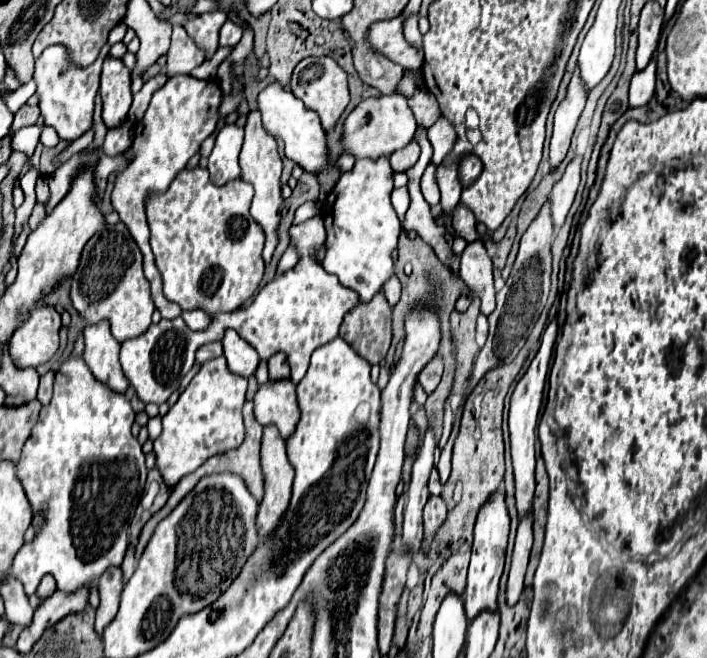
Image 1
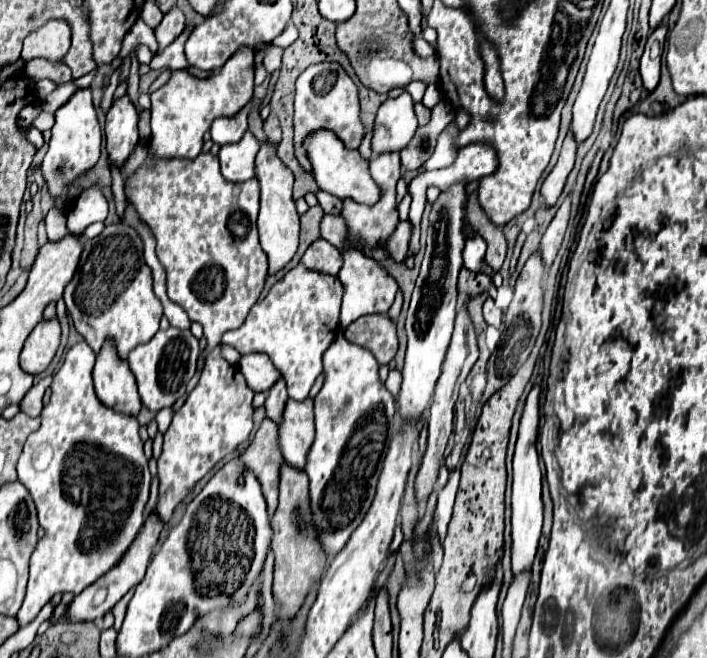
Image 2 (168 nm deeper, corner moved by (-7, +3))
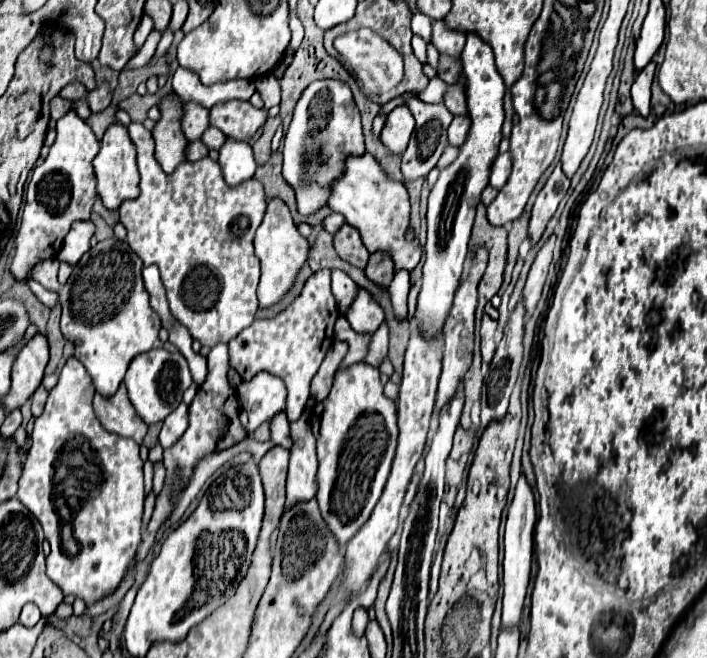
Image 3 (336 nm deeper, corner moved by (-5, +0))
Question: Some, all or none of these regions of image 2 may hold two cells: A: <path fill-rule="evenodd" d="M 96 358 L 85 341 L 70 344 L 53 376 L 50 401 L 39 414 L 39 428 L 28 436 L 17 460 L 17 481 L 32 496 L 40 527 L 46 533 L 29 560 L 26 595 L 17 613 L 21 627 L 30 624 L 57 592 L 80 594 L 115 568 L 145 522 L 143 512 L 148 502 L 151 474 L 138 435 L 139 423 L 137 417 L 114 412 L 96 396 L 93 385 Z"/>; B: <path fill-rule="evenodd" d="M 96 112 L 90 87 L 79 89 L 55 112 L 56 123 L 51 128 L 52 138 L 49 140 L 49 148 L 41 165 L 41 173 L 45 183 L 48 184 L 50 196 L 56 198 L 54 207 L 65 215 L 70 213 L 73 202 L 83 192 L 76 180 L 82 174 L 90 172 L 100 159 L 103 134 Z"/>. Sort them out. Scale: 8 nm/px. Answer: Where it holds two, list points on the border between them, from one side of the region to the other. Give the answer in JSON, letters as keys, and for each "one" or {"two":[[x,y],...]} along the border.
{"A":"one","B":"one"}

